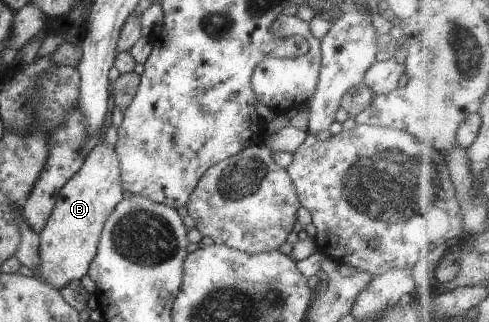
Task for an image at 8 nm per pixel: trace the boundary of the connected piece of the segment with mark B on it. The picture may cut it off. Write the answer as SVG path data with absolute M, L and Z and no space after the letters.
M99 141L86 155L82 166L63 184L58 193L59 199L55 202L45 222L45 227L37 234L40 259L37 271L39 281L58 290L66 283L79 280L87 273L89 262L93 259L97 249L103 224L115 205L121 201L123 190L120 184L119 160L114 146L106 144L105 141Z

